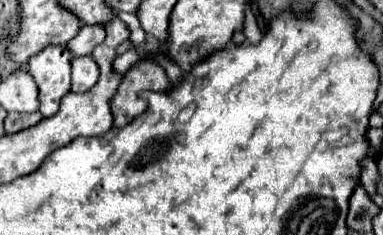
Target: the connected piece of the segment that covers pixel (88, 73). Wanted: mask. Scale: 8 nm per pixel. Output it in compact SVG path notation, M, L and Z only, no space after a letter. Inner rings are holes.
M92 56L72 58L72 92L90 90L100 76L100 68Z

